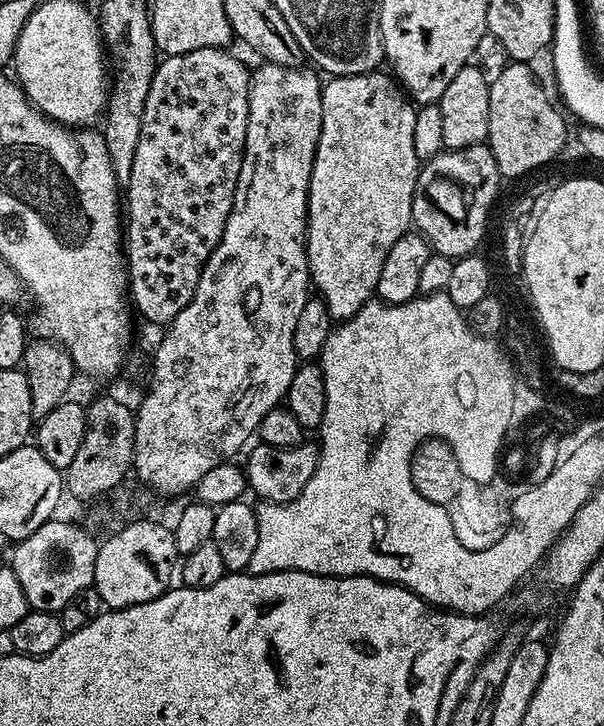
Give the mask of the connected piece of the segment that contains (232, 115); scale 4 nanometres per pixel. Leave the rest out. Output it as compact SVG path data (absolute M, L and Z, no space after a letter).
M224 48L190 50L177 56L165 55L162 64L168 67L168 80L164 72L156 71L150 82L150 94L146 94L146 106L142 110L142 134L138 134L138 150L134 150L134 167L130 170L130 182L126 185L126 288L131 303L152 324L167 326L173 318L182 314L198 290L198 278L212 251L218 246L226 230L226 222L232 213L232 203L236 197L238 174L244 161L246 130L248 129L248 99L252 85L252 72L236 56L231 56Z

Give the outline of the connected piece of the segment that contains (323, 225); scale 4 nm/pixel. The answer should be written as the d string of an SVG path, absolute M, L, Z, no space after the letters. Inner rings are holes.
M377 70L354 76L333 76L323 85L320 94L322 130L308 191L308 275L336 322L349 320L362 310L365 302L376 296L386 254L390 254L394 242L413 227L411 203L414 202L415 182L422 165L414 154L416 108L398 87L397 81L385 72Z

